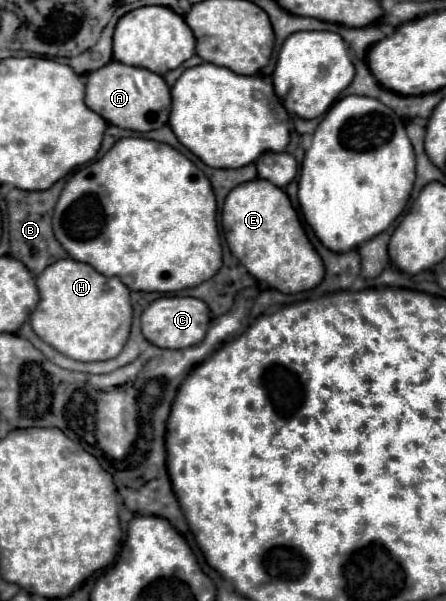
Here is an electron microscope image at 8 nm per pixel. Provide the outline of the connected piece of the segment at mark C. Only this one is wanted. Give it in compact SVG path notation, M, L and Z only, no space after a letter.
M164 296L164 298L154 300L142 312L140 322L142 322L142 334L154 346L158 346L158 348L188 348L188 346L198 344L204 338L204 334L208 330L208 322L210 322L210 310L198 298Z

